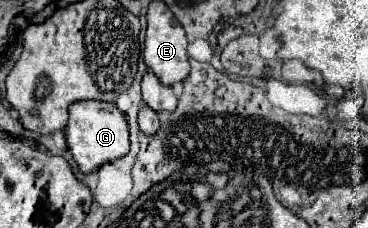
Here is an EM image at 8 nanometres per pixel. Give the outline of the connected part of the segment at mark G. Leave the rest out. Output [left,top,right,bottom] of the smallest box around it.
[65,101,129,173]

